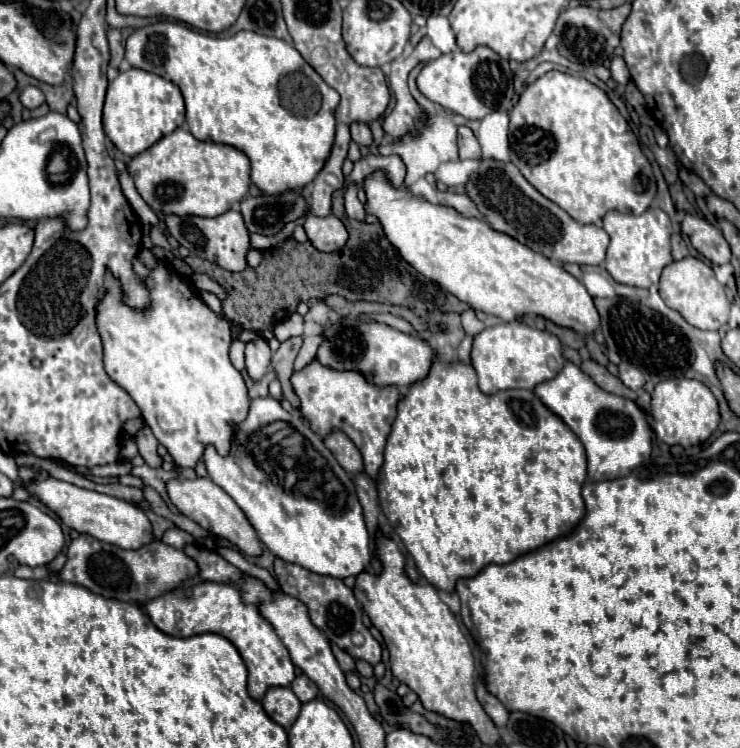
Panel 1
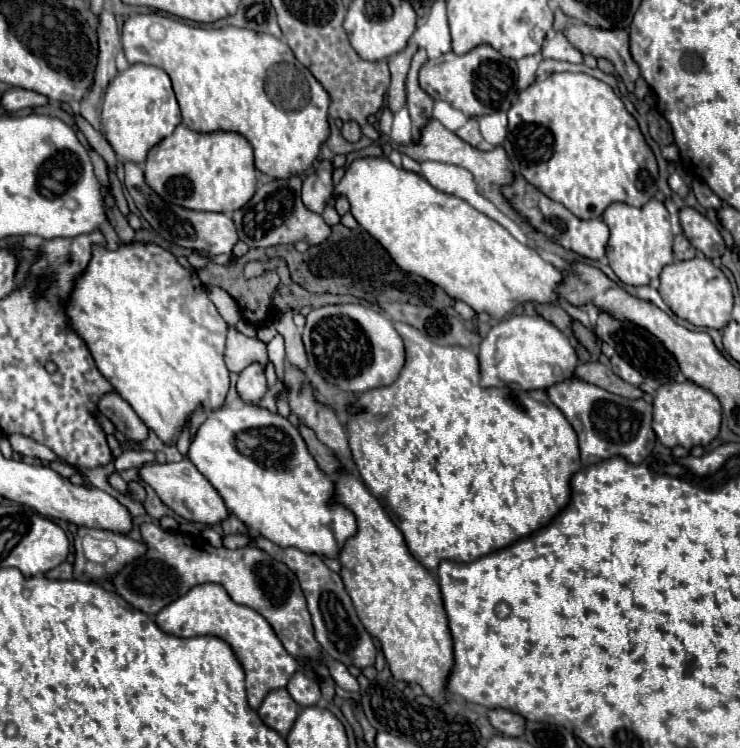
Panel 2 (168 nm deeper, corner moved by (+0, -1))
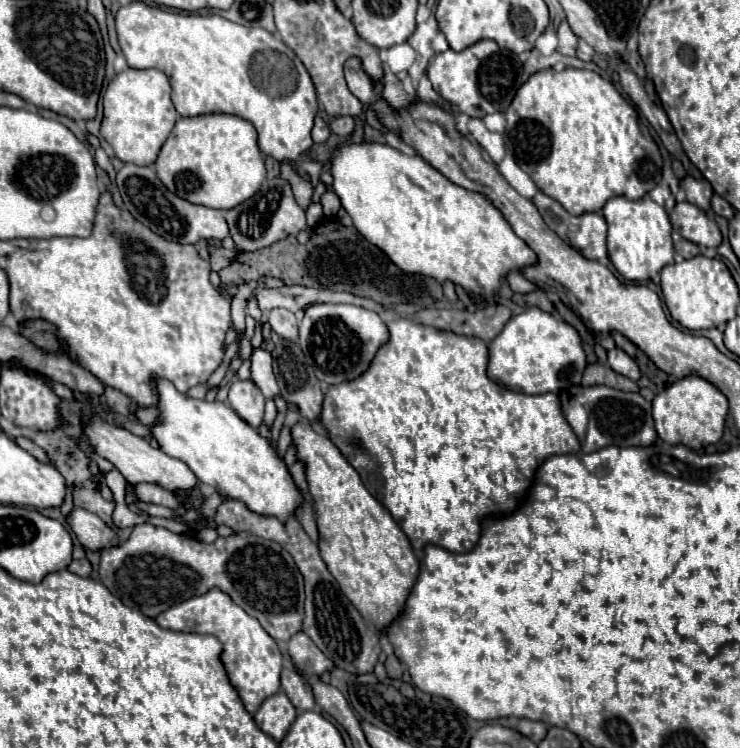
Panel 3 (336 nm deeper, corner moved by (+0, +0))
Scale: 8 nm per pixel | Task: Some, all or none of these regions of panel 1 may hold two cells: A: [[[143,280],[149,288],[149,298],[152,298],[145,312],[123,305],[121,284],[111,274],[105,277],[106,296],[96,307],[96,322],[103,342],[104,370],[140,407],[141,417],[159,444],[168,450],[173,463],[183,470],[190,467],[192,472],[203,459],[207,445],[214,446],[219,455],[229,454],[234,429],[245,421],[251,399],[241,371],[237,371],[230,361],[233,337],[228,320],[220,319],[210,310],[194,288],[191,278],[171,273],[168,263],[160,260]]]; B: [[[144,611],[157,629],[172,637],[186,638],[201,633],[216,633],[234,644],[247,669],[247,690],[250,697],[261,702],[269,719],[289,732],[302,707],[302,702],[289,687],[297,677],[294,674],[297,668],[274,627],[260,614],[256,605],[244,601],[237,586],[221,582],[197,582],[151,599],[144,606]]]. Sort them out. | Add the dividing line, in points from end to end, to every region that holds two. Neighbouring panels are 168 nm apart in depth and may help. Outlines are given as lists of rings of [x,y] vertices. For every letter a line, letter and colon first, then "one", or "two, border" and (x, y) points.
A: one
B: two, border (288, 686), (270, 686), (263, 694), (260, 699), (261, 701)

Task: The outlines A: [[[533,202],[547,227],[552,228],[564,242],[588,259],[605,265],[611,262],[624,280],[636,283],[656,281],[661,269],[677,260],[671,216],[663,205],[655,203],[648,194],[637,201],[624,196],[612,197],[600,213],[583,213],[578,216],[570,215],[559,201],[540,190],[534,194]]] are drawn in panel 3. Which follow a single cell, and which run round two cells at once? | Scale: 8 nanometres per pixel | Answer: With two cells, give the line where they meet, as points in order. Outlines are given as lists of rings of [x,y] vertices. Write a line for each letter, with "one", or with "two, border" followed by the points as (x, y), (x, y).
A: two, border (600, 212), (606, 224), (606, 251), (609, 261)

